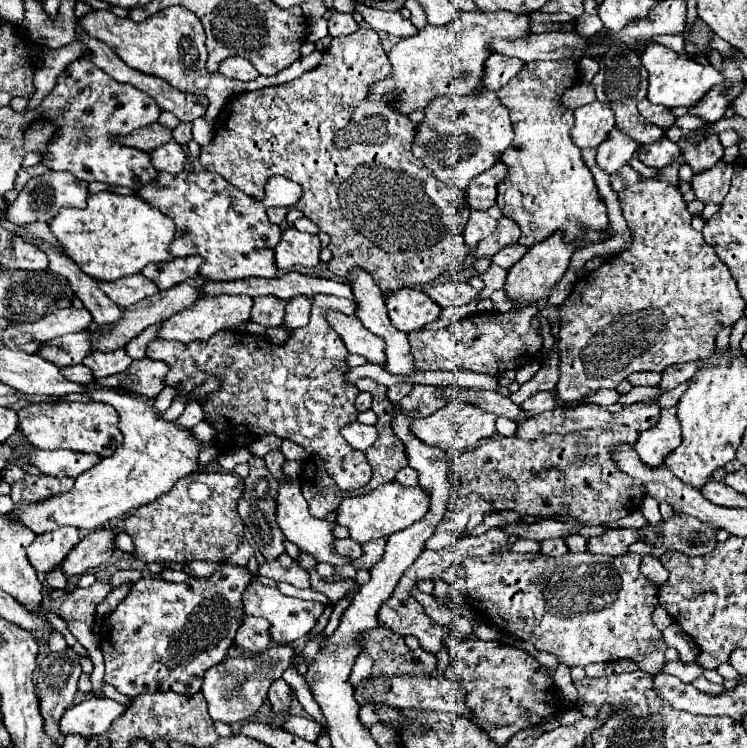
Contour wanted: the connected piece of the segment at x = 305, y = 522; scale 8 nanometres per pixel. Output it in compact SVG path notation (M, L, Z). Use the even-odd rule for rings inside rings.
M280 478L278 480L278 496L276 496L276 522L282 528L284 536L294 542L302 552L312 554L318 562L330 562L336 566L336 572L332 578L328 578L330 582L342 580L342 578L356 578L356 570L350 566L350 560L346 558L338 558L332 552L332 544L334 544L334 536L332 536L332 526L326 520L318 520L308 512L308 502L302 496L302 488L298 486L298 480L286 480Z

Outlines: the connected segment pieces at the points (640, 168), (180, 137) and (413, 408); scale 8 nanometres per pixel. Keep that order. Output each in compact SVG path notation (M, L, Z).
M637 157L632 158L628 164L632 166L632 168L634 168L634 170L636 170L642 177L655 178L657 176L657 169L644 165L639 159L637 159Z
M182 122L174 128L174 140L186 146L192 140L192 122Z
M420 384L420 386L414 386L406 398L402 398L400 406L412 418L424 418L424 416L436 412L438 408L442 408L444 404L448 404L448 398L446 398L446 394L442 394L442 386Z

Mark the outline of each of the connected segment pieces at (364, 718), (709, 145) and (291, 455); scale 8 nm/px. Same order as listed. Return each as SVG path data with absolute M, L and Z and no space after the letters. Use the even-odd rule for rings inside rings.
M366 704L366 706L360 706L360 712L358 712L358 718L360 722L366 726L366 728L372 728L376 722L378 722L378 714L374 712L374 706L372 704Z
M686 134L678 140L678 146L684 152L684 160L692 166L692 170L698 174L702 170L712 168L722 158L722 144L716 134L706 134L702 142L686 142Z
M282 440L282 452L284 452L284 456L288 460L304 460L308 456L302 446L298 446L298 444L290 442L290 440Z

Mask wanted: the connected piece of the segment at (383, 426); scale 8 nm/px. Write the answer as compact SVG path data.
M362 378L356 382L358 390L368 390L374 396L372 410L378 416L376 430L378 430L378 440L374 446L366 450L368 464L372 466L372 480L362 486L362 490L356 490L356 494L372 492L380 484L388 484L396 478L398 470L408 466L408 456L406 448L402 446L402 440L390 430L390 420L392 420L392 404L388 402L386 396L386 386L376 384L370 378Z

